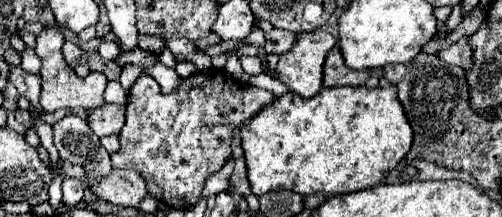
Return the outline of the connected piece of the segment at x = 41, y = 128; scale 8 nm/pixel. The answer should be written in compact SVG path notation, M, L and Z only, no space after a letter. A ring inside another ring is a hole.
M36 121L34 129L39 136L40 144L46 148L50 160L52 160L52 162L56 162L60 156L58 156L58 152L56 152L56 148L53 143L52 126L43 121Z

